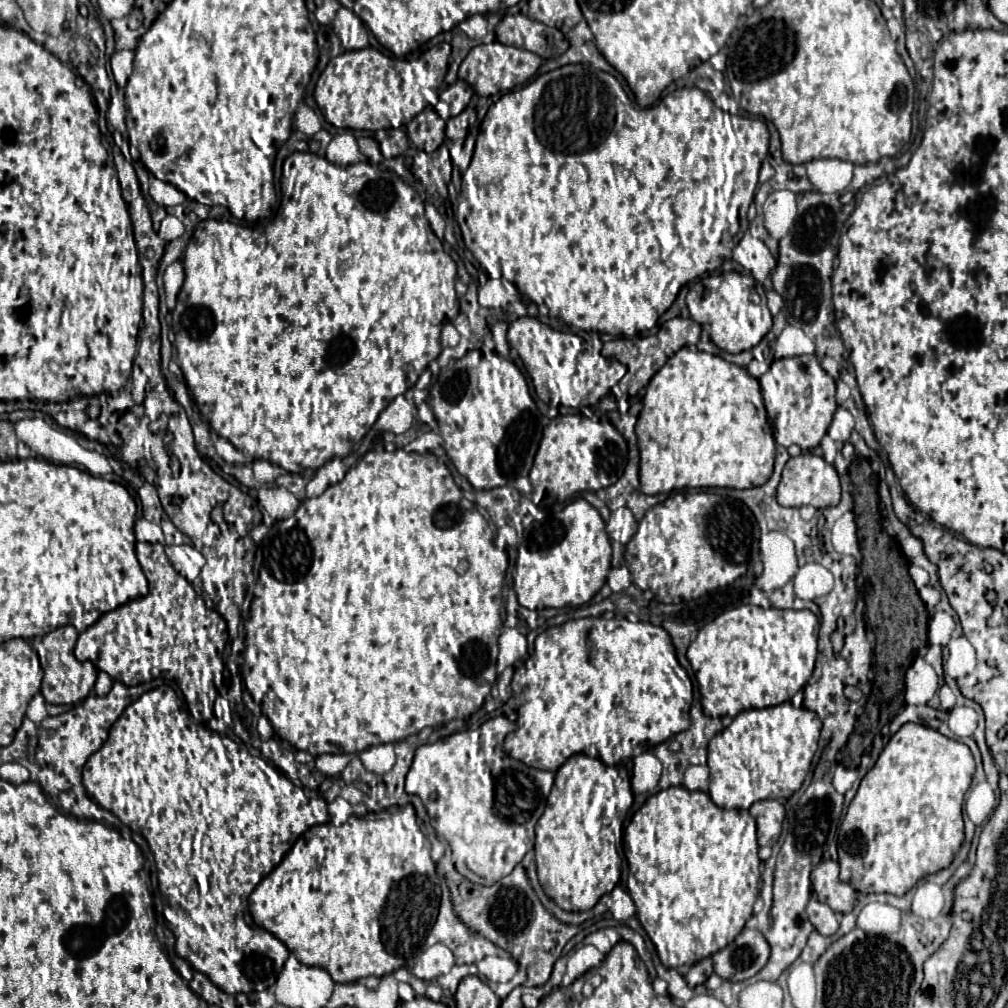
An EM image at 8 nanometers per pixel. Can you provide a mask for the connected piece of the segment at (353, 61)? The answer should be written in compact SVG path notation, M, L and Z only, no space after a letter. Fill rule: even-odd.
M446 42L425 51L414 60L388 57L373 47L345 51L339 57L333 57L321 73L314 90L317 107L335 127L363 131L403 127L425 107L437 103L450 55L451 45Z

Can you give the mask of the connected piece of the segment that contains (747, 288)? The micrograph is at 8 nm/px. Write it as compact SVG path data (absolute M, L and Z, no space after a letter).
M735 271L705 275L695 285L691 285L687 293L687 307L691 319L703 327L709 327L711 341L727 353L741 353L753 349L771 329L771 313L767 309L765 293L755 303L753 301L755 289L757 289L757 281L753 277Z

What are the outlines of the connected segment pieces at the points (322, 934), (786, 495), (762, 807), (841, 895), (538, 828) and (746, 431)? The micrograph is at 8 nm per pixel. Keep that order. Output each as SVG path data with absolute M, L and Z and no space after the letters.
M411 805L403 807L391 807L379 813L367 813L367 815L351 815L349 821L345 821L341 827L335 827L331 823L315 825L303 833L303 837L297 837L295 845L287 851L283 861L255 887L255 891L249 897L249 913L253 917L253 923L267 929L271 935L275 935L279 941L285 943L285 947L299 957L305 965L323 967L331 973L331 977L337 983L349 983L363 977L383 977L393 973L395 969L403 967L413 955L417 955L423 945L425 937L429 933L429 927L435 921L437 915L437 899L435 899L435 863L431 859L431 843L429 839L419 831L419 825L415 821L415 809Z
M801 453L797 457L791 457L785 463L781 483L777 487L777 501L783 507L803 507L803 505L813 505L817 509L837 505L841 499L841 485L839 485L839 475L833 465L825 463L823 457L815 453Z
M767 799L751 805L749 813L757 821L757 841L759 845L773 847L781 835L781 825L785 819L785 809L779 801Z
M825 861L811 871L811 885L821 903L827 903L835 913L849 913L855 907L857 891L839 881L839 863Z
M573 755L555 773L555 785L547 797L547 807L535 825L535 863L543 891L565 911L587 911L617 885L621 875L619 854L624 832L623 821L633 805L633 791L625 767L609 767L603 761Z
M683 347L651 377L643 397L643 409L635 425L641 463L639 481L645 495L669 493L687 487L722 487L751 489L763 485L771 477L775 459L773 431L767 421L767 411L761 397L761 387L755 377L743 367L727 363L725 359L703 353L699 349Z

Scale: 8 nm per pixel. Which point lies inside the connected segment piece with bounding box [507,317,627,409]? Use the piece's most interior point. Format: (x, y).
(577, 376)

